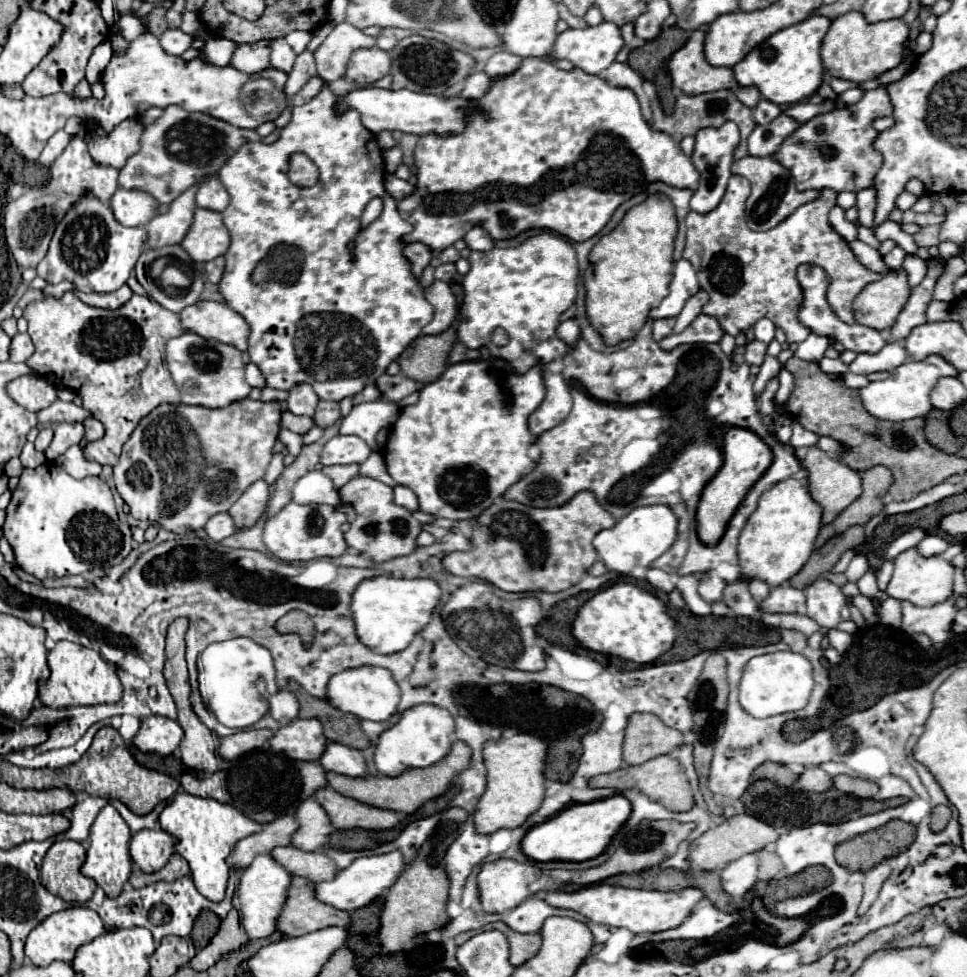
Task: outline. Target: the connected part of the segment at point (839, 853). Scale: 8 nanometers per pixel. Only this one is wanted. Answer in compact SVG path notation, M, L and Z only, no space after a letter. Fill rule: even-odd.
M888 821L886 825L844 841L836 847L836 861L848 871L866 871L870 865L854 865L854 861L876 861L906 851L916 837L916 827L906 821ZM850 861L850 865L846 865Z

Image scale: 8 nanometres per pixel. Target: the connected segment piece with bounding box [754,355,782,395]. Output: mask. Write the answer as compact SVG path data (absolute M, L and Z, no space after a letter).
M766 355L762 367L760 367L760 373L756 375L756 381L754 381L754 393L756 395L762 395L764 389L766 389L766 383L774 377L778 377L782 371L782 363L776 359L776 357L770 357Z

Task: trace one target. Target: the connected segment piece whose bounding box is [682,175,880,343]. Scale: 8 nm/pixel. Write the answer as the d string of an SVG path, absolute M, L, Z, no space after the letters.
M734 175L728 183L728 189L720 201L720 205L716 209L712 209L710 213L694 213L690 211L686 217L686 247L684 247L684 259L688 259L694 265L694 271L698 275L698 283L700 289L706 291L710 295L710 301L702 307L704 315L712 315L718 319L720 327L724 333L736 337L738 333L746 333L758 319L768 317L778 329L782 329L786 333L788 343L798 343L804 341L810 333L810 329L806 329L800 321L798 321L798 309L802 307L802 285L798 285L798 277L796 277L796 269L800 265L818 265L826 271L830 285L826 289L826 301L830 305L830 309L834 311L834 315L852 325L854 323L854 315L852 315L852 299L872 281L878 281L880 275L870 271L868 267L864 267L854 253L850 251L848 243L830 227L826 215L830 213L830 209L836 205L836 197L838 193L834 193L832 189L822 189L822 195L806 205L800 205L790 217L786 217L786 221L782 221L782 225L776 225L770 231L764 233L756 233L746 225L744 219L744 203L750 197L750 181L746 181L746 177L738 177Z

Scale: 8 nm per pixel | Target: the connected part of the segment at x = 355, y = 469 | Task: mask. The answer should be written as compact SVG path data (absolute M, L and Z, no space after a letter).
M352 463L352 465L332 465L332 467L324 467L322 473L326 473L330 479L340 479L340 487L342 487L350 479L360 475L360 465L356 465L356 463Z

